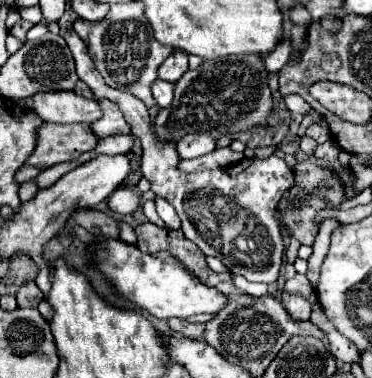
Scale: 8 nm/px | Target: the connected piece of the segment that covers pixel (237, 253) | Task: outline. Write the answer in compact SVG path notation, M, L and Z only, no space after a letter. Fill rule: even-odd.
M71 30L67 36L67 46L75 58L75 68L79 80L83 80L97 98L107 98L119 106L131 132L141 138L143 158L141 158L141 174L151 182L151 190L165 198L181 218L183 234L199 246L205 256L217 256L231 272L245 276L251 282L271 284L279 278L279 268L283 262L283 242L281 230L275 216L277 202L281 194L293 184L291 168L279 156L269 156L265 160L259 158L243 158L239 164L229 166L227 170L205 170L199 174L183 174L177 170L179 156L175 152L175 144L159 142L151 132L151 118L147 106L131 96L129 92L115 90L105 84L103 76L95 70L93 60L87 54L83 40ZM229 220L231 228L223 230L221 222Z

